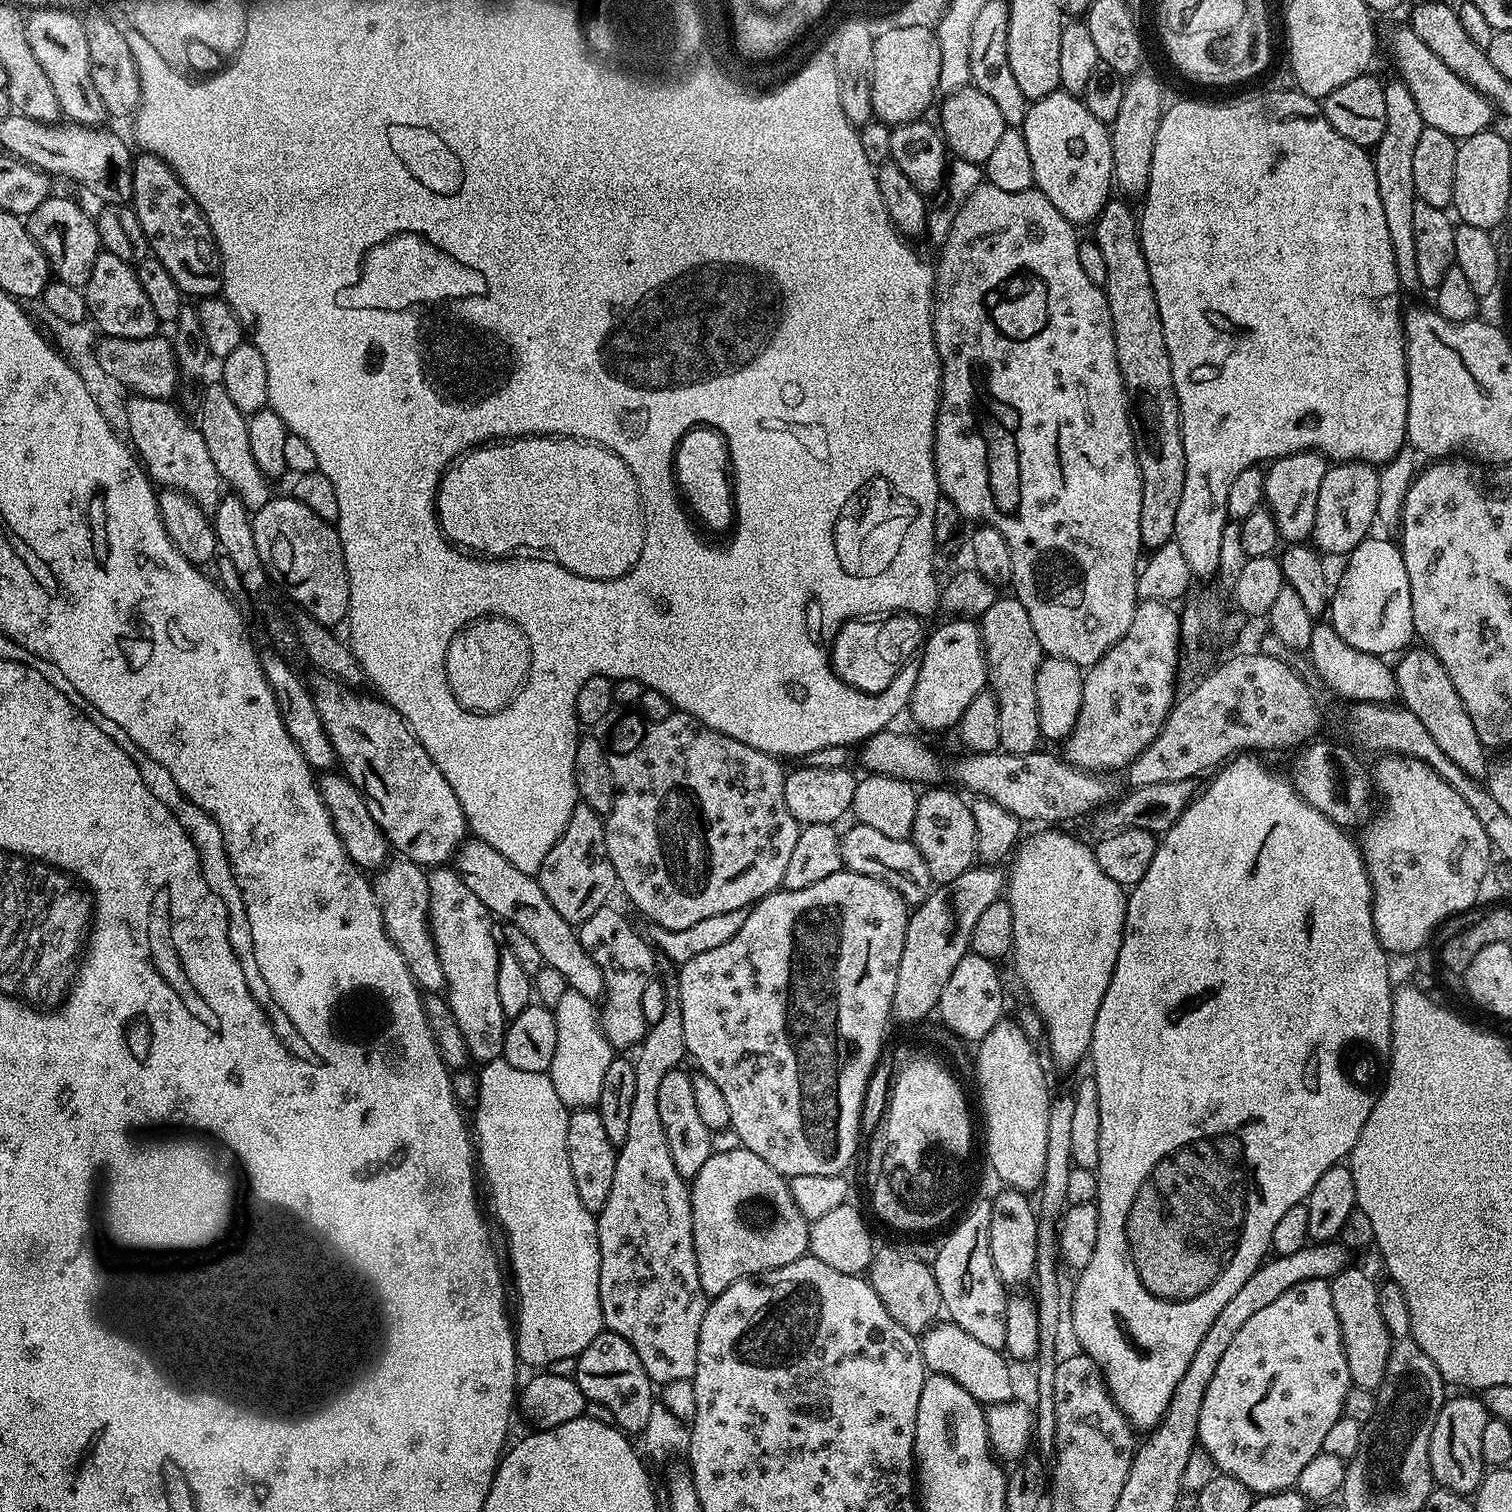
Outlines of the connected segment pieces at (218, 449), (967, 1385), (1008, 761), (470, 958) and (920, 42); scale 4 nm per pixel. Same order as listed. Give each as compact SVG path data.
M216 382L205 390L204 417L198 420L198 427L210 450L210 458L214 458L214 466L218 466L218 474L225 485L239 496L248 509L266 506L266 502L274 496L274 491L268 485L271 484L270 477L258 466L254 453L250 450L248 416L234 404L230 394L226 394L223 383Z
M937 1322L919 1337L919 1341L925 1369L932 1374L954 1378L980 1404L1001 1404L1017 1395L1016 1384L1012 1381L1013 1365L1009 1357L999 1348L978 1342L978 1338L966 1334L966 1330L958 1325Z
M997 750L963 755L956 760L957 782L976 792L972 794L998 802L1003 808L1013 812L1021 822L1045 820L1045 825L1060 826L1063 825L1063 820L1076 820L1087 812L1095 813L1105 804L1117 799L1121 791L1115 775L1087 772L1085 768L1076 768L1059 755L1051 756L1043 750L1026 754Z
M452 866L433 867L428 872L428 889L430 891L430 920L434 925L436 956L444 970L448 1008L456 1019L456 1028L468 1047L468 1052L479 1062L499 1060L504 1054L504 1030L506 1019L498 996L498 970L501 945L496 945L496 932L492 929L494 917L482 901L474 895L474 890L466 886L464 877Z
M890 26L880 33L874 54L874 82L872 83L872 110L881 124L895 126L919 120L938 96L942 50L931 27Z

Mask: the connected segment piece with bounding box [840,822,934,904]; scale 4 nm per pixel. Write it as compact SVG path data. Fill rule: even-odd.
M858 822L854 824L854 827L843 831L840 849L844 868L847 871L883 880L904 897L907 903L920 903L928 896L933 887L934 881L929 873L928 864L916 844L909 839L889 838L886 834L879 833L874 827Z

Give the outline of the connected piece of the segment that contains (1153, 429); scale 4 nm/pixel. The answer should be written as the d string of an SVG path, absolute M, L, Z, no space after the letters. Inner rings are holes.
M1109 198L1094 221L1094 239L1106 262L1104 295L1108 298L1110 318L1114 330L1114 346L1118 358L1118 370L1122 374L1124 390L1128 393L1130 415L1134 421L1136 461L1142 474L1142 518L1140 519L1140 543L1145 549L1160 548L1175 537L1174 518L1178 514L1178 502L1182 502L1182 486L1186 482L1186 454L1180 433L1180 403L1172 385L1172 369L1168 367L1166 338L1162 334L1162 318L1158 314L1158 302L1154 298L1154 286L1150 282L1150 270L1140 249L1138 216L1127 204L1127 199Z

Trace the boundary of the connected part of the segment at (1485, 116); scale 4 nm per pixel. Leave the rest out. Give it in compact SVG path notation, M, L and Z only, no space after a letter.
M1410 26L1396 28L1392 32L1392 52L1396 55L1396 68L1399 79L1409 88L1410 94L1418 106L1418 113L1424 119L1429 128L1442 130L1442 134L1450 134L1453 140L1459 142L1468 136L1491 129L1494 109L1492 103L1487 100L1474 86L1462 82L1418 34Z

